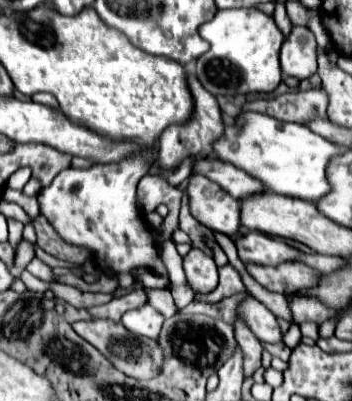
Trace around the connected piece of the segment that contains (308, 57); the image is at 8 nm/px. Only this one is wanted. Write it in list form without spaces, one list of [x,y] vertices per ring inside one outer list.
[[[293,27],[281,47],[281,67],[287,77],[307,79],[317,71],[317,43],[307,27]]]

